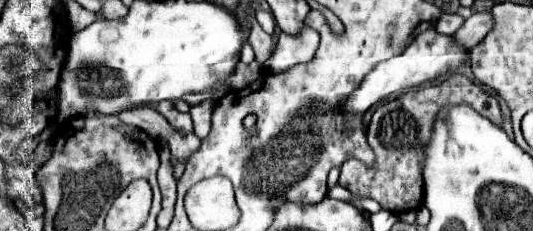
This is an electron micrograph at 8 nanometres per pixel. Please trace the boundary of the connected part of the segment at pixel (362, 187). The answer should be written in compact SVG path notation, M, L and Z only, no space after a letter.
M451 75L441 85L427 85L419 91L401 95L395 101L379 105L367 129L367 141L375 151L375 165L363 165L359 159L349 159L341 165L339 183L351 193L375 199L383 209L405 213L423 203L423 149L431 141L431 131L439 109L447 105L469 105L495 125L501 125L501 109L497 99L485 93L465 75Z

